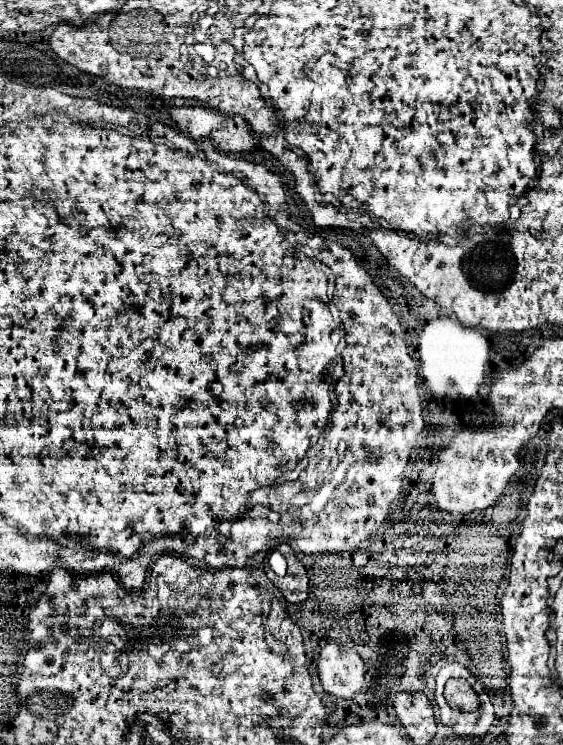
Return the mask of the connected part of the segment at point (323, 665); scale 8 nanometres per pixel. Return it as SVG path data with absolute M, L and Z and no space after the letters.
M325 643L319 655L319 679L327 693L351 699L363 685L365 665L361 657L339 643Z

